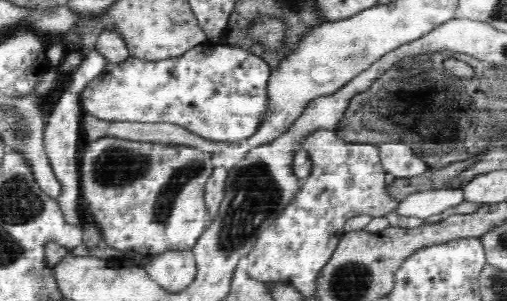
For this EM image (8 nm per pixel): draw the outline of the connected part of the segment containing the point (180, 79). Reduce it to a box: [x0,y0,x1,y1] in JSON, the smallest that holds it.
[81,40,270,143]

